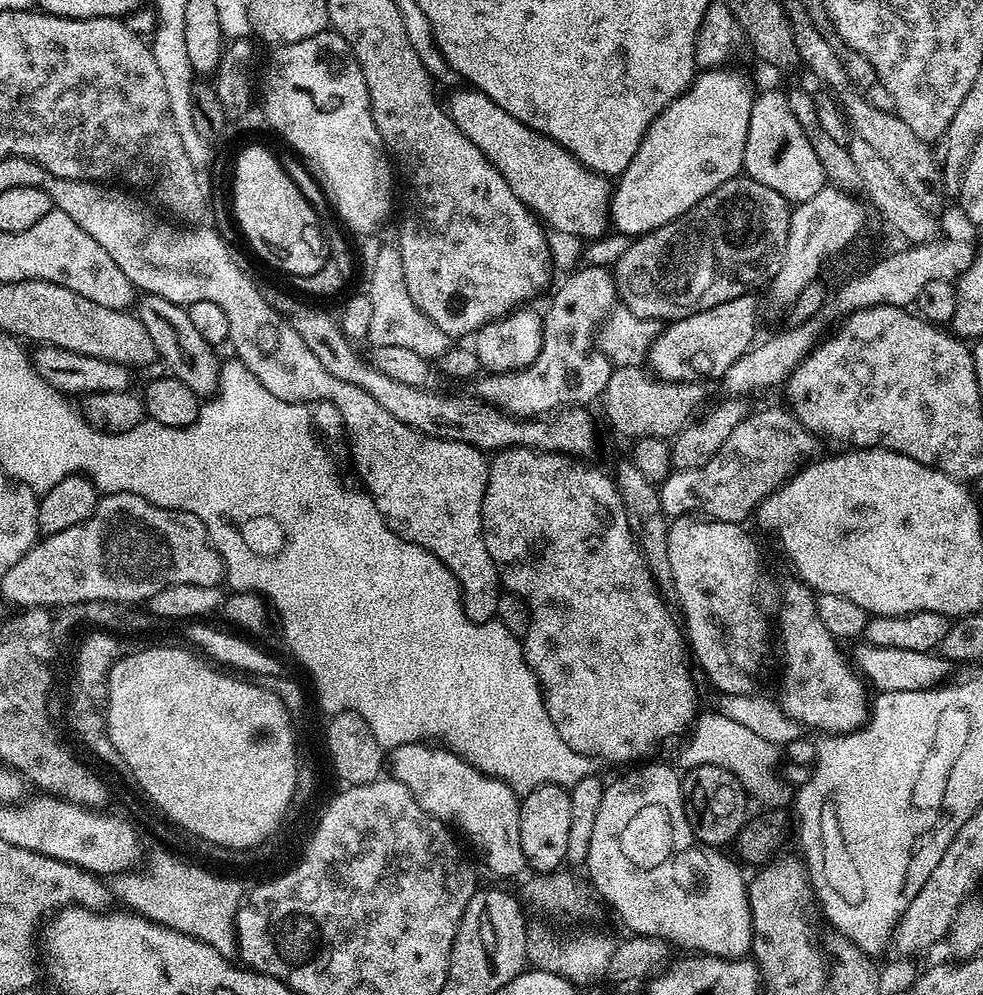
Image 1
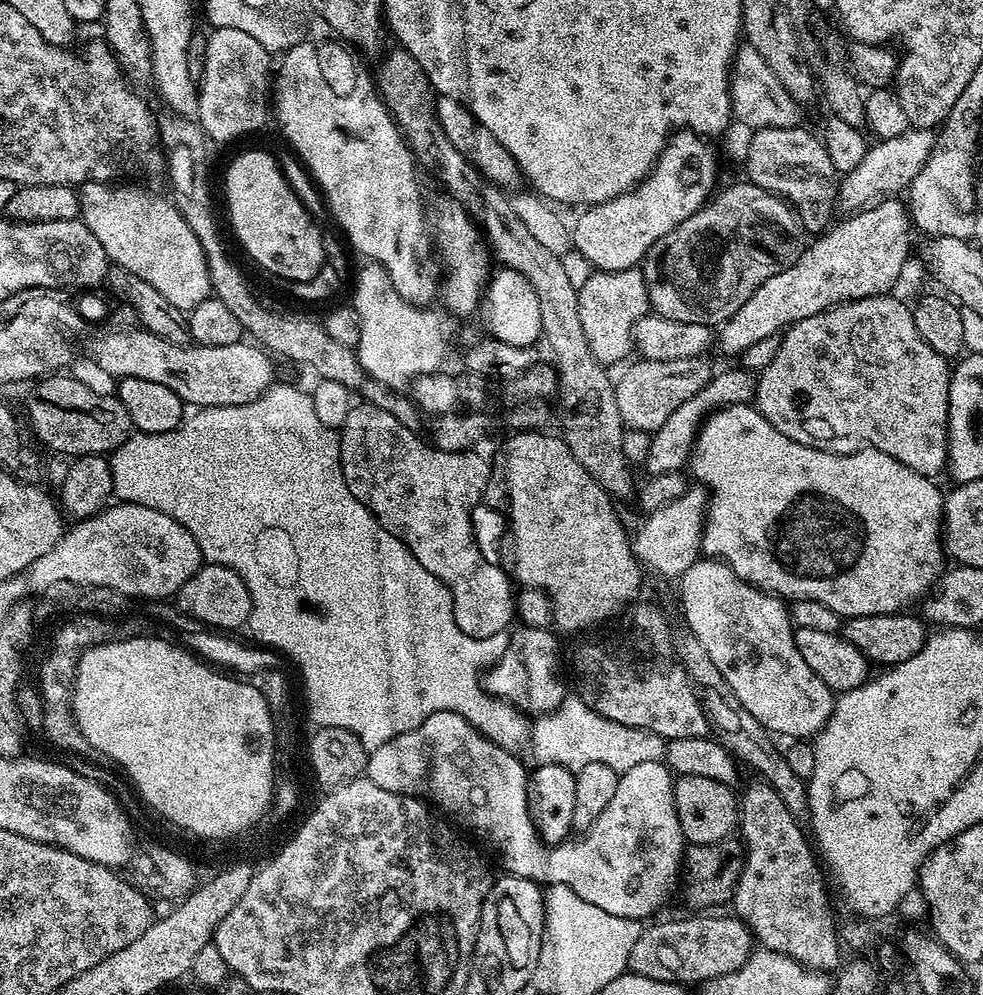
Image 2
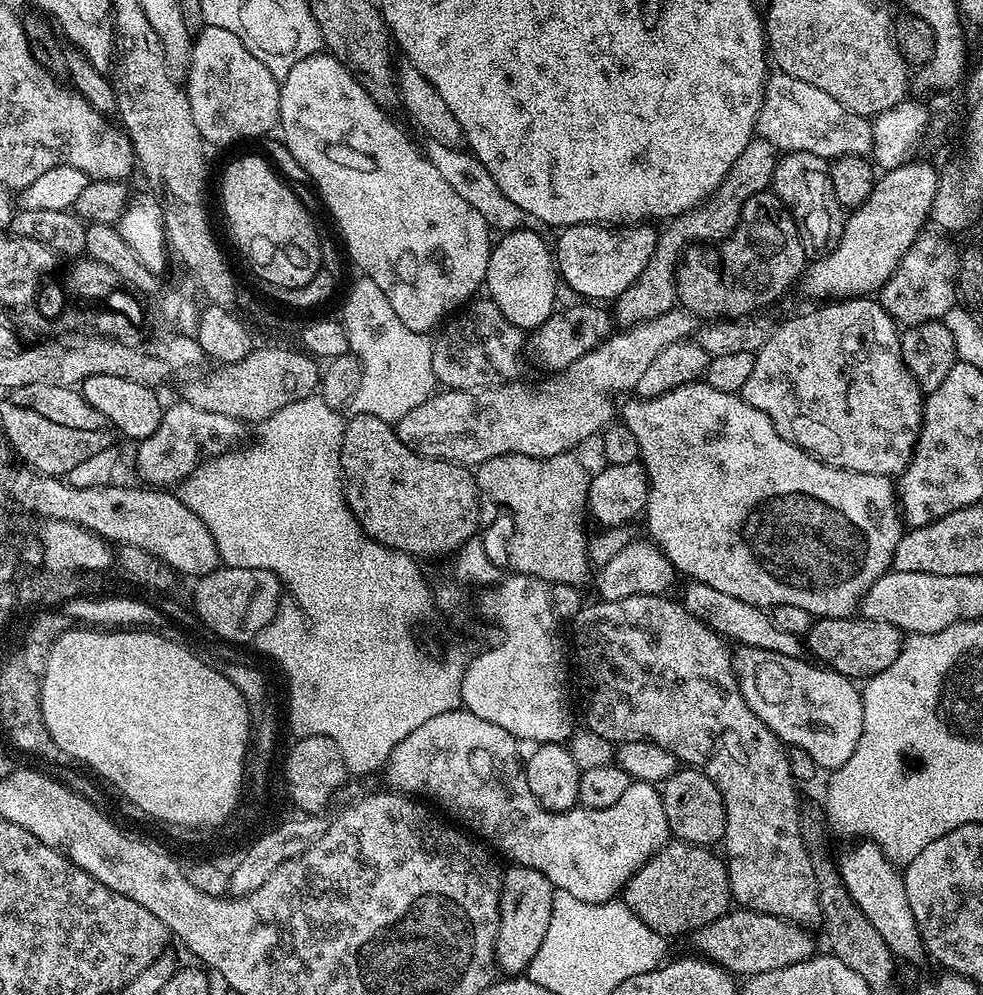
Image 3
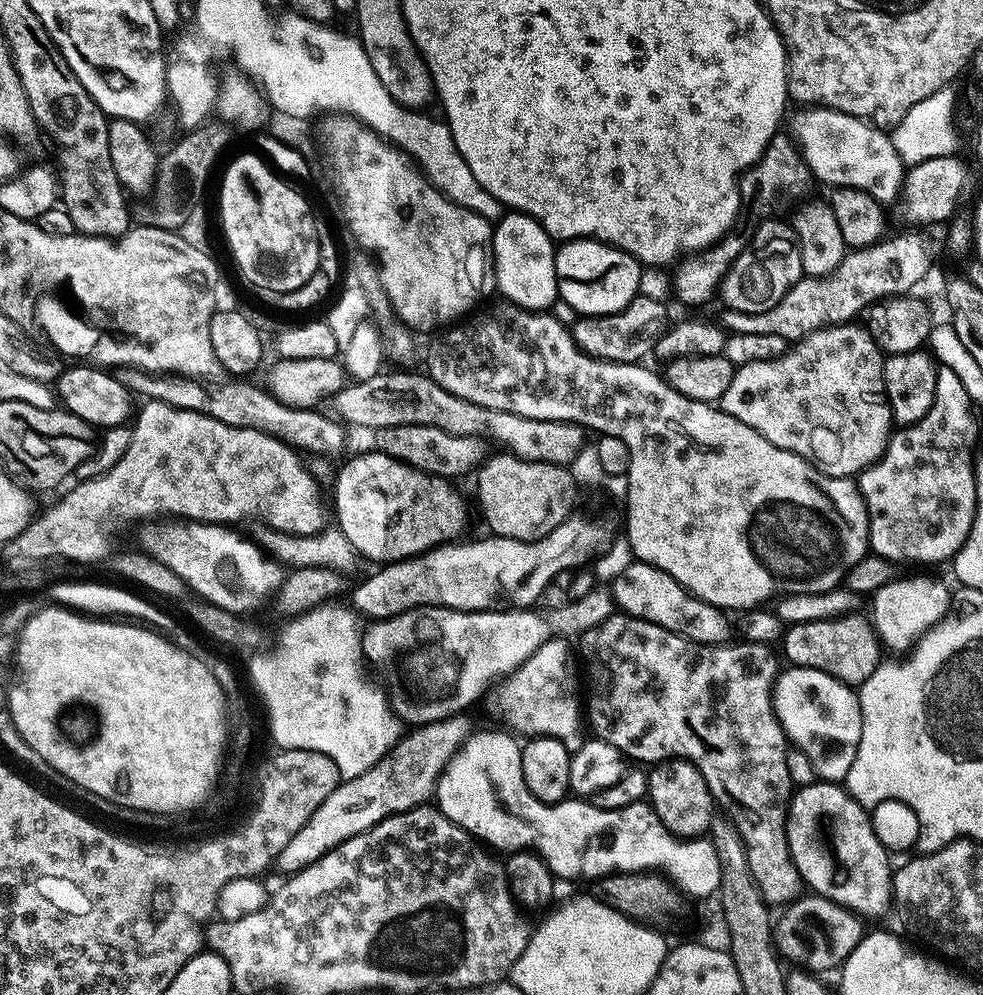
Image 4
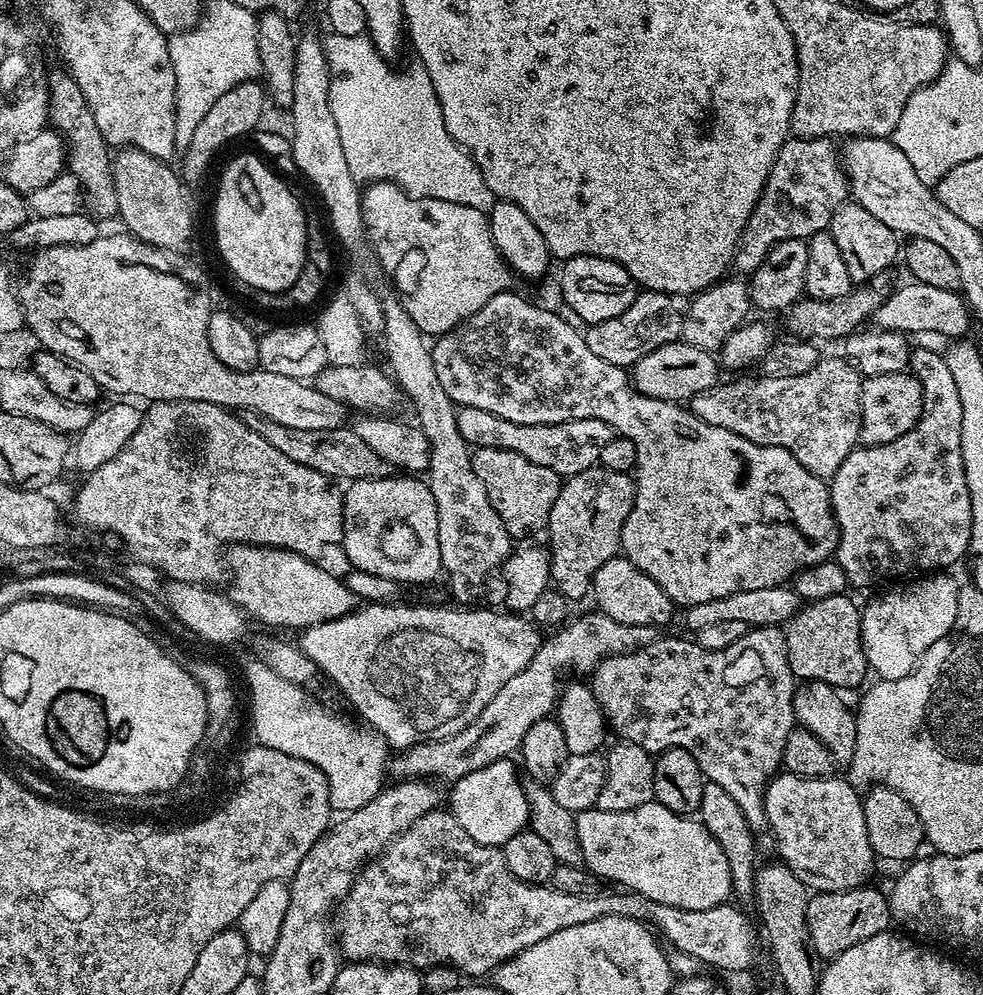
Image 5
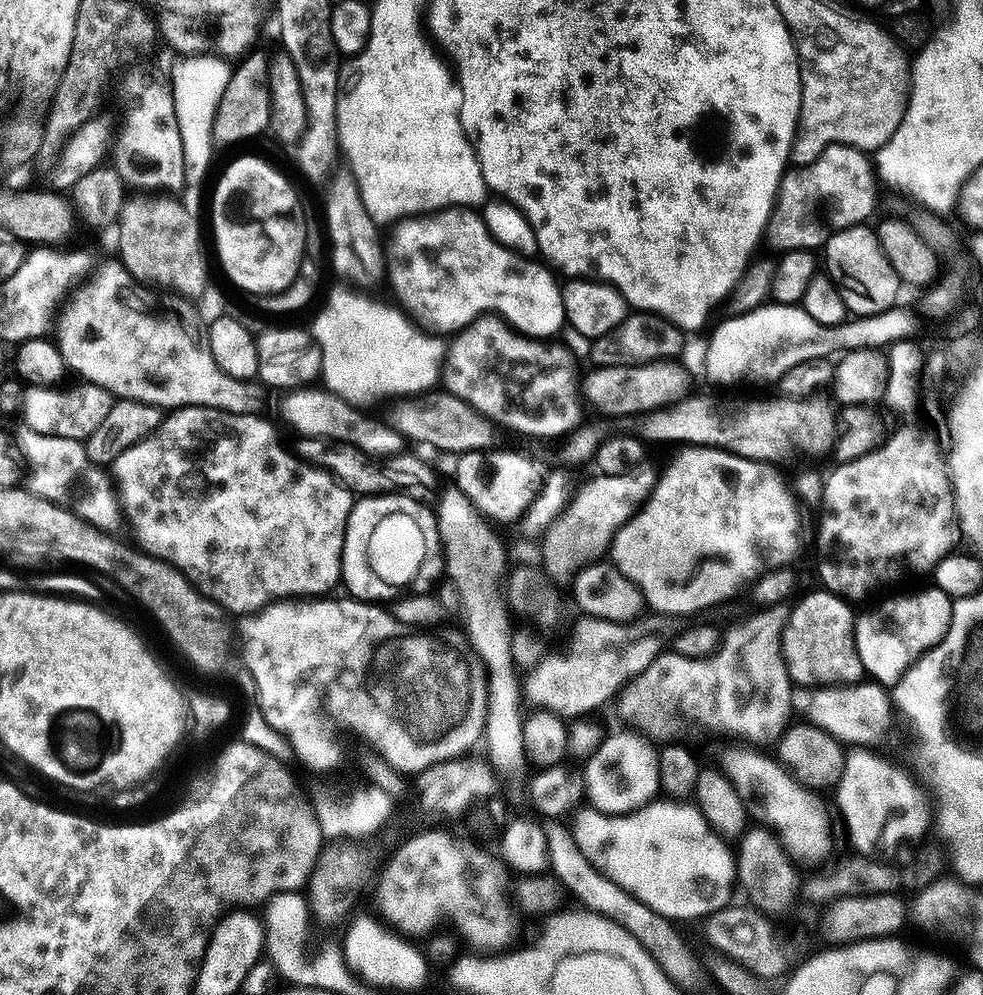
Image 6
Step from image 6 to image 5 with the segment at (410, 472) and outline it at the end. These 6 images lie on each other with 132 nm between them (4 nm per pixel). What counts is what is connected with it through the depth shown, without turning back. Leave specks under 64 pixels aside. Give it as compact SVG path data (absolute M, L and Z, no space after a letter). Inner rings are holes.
M256 412L243 413L242 419L250 430L257 432L274 450L286 454L290 462L302 462L302 466L310 466L310 470L318 470L318 474L327 476L333 481L351 482L354 480L377 480L383 476L393 475L394 470L362 438L358 438L355 427L345 426L330 430L296 430L294 426L282 426L270 418L260 416Z

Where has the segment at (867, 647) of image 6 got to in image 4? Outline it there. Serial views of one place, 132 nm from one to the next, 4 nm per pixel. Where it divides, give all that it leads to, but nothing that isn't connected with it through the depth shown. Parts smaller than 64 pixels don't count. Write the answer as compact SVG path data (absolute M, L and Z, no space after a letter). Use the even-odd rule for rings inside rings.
M908 576L890 581L876 592L871 593L872 612L870 619L876 628L881 645L885 649L893 648L893 653L905 653L929 628L944 619L952 606L951 587L947 588L940 580L932 576Z

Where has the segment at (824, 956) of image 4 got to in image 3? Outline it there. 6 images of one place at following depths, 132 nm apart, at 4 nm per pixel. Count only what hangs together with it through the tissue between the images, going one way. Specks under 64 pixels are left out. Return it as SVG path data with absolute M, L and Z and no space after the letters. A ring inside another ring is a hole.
M729 910L716 921L703 925L691 933L690 940L703 959L713 960L721 968L736 978L747 978L766 974L766 970L782 970L782 966L792 966L794 962L809 960L817 955L816 940L809 929L802 924L791 924L770 914Z

